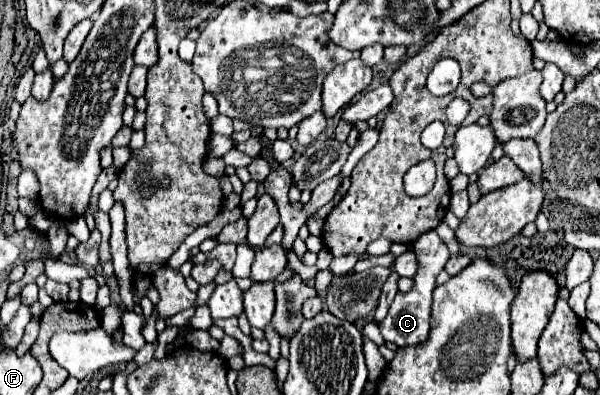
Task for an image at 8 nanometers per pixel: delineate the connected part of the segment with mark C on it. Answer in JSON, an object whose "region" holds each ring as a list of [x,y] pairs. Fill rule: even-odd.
{"region":[[[435,230],[423,234],[421,238],[417,238],[417,242],[413,244],[413,252],[417,256],[417,272],[413,276],[413,288],[405,294],[395,294],[395,300],[387,312],[387,318],[381,322],[379,330],[381,336],[385,338],[385,342],[393,342],[399,348],[405,346],[415,346],[421,344],[429,338],[429,320],[431,320],[431,298],[433,298],[433,290],[435,290],[435,280],[439,276],[439,272],[445,268],[445,262],[449,260],[449,250],[443,244],[443,240],[437,236]]]}

